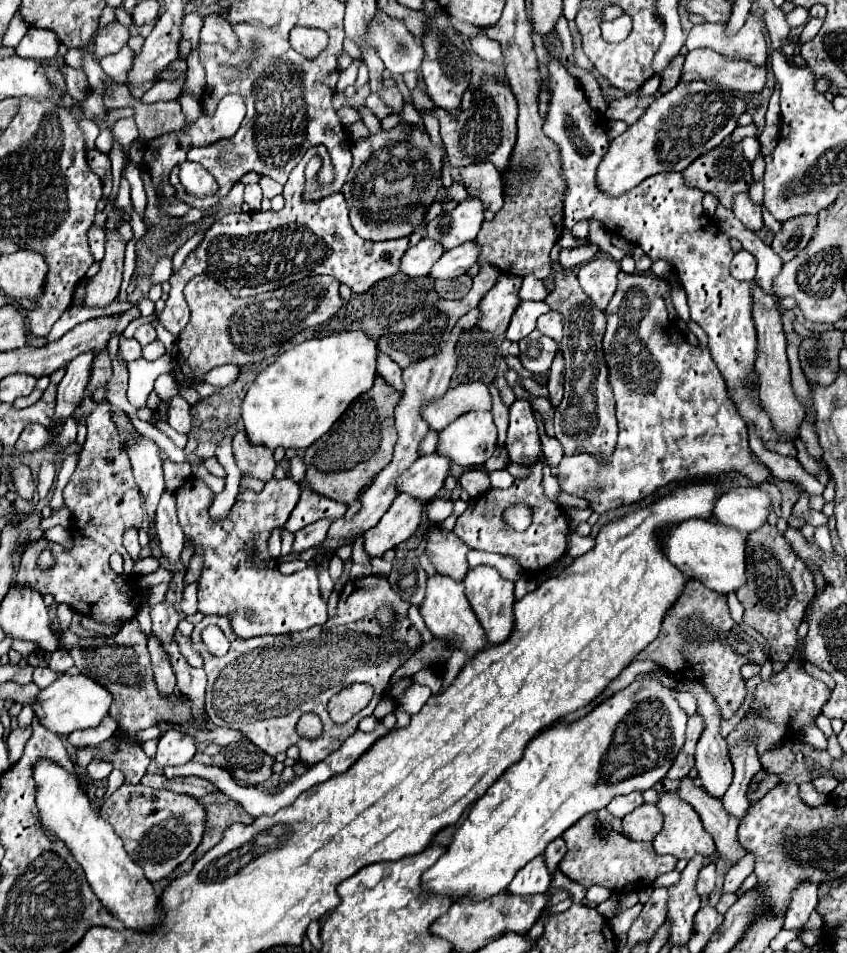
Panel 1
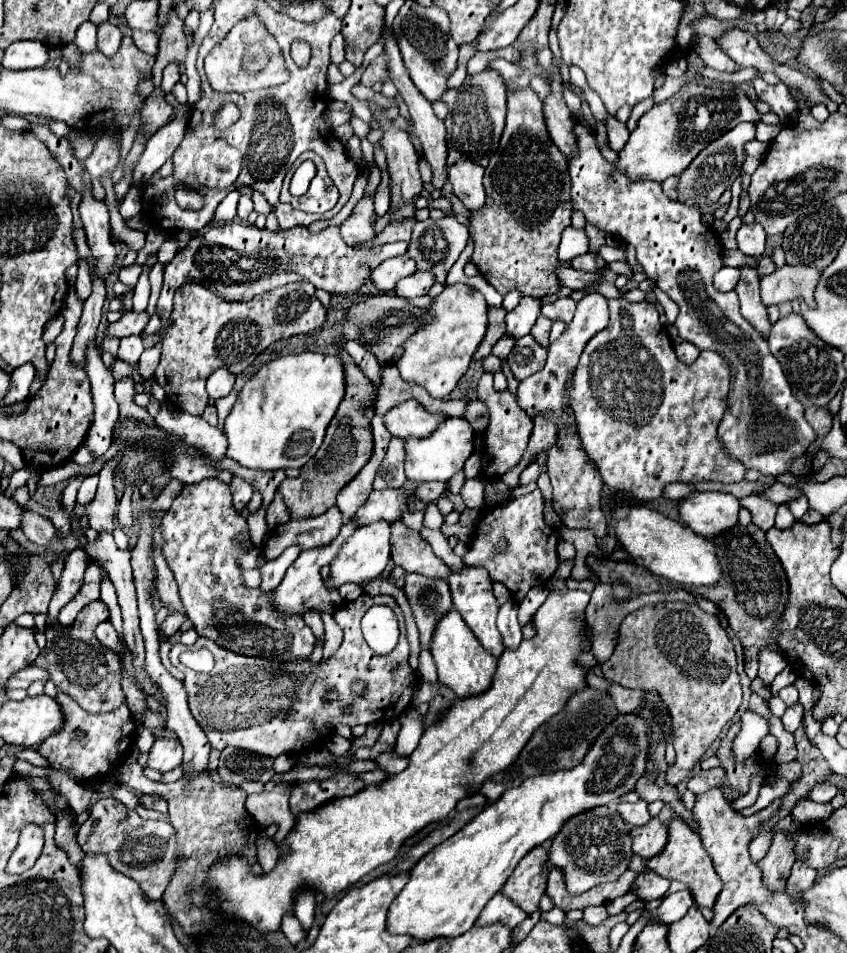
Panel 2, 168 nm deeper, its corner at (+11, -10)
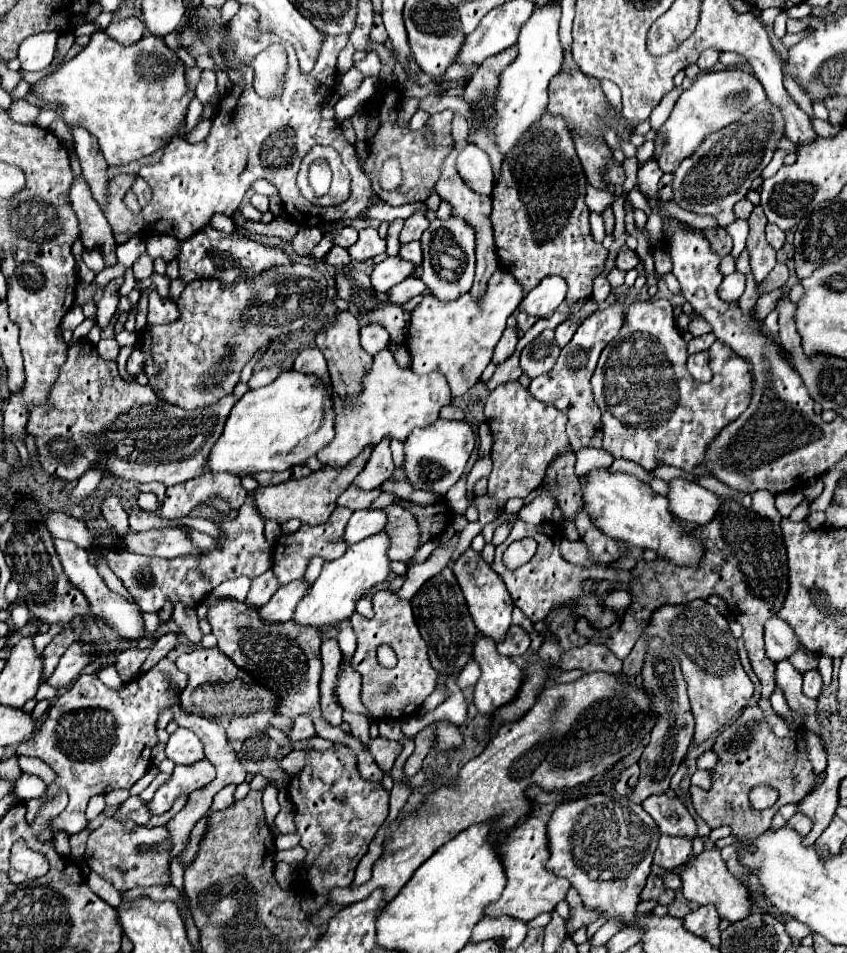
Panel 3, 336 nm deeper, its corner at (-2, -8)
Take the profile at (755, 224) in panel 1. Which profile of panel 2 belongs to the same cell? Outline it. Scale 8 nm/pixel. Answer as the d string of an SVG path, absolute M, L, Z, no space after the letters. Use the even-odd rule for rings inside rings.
M752 223L752 225L742 225L738 229L738 249L744 253L744 255L752 255L752 257L760 257L764 253L764 247L766 247L766 233L764 229L758 225L758 223Z

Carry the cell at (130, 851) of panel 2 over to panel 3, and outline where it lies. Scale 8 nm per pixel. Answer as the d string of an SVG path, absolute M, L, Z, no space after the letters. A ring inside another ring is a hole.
M111 815L105 817L101 827L97 827L87 841L85 863L99 873L103 879L111 881L117 891L127 891L133 887L151 887L151 885L169 885L169 863L171 863L173 841L167 827L145 827L135 821L121 821Z

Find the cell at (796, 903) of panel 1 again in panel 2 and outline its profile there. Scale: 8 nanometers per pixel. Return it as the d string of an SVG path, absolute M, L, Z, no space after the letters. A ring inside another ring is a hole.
M796 859L794 867L792 867L792 873L790 873L790 881L788 881L786 893L794 895L798 891L806 891L808 887L812 887L814 879L816 879L816 871L812 867L808 867L802 859Z

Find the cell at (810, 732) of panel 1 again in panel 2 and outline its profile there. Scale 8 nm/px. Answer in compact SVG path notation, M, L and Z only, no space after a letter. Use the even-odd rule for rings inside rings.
M796 703L796 705L788 707L788 709L786 709L786 713L782 715L784 729L786 729L786 731L790 731L790 733L794 733L794 731L800 727L802 717L804 717L804 709L802 709L802 705L800 705L800 703Z

